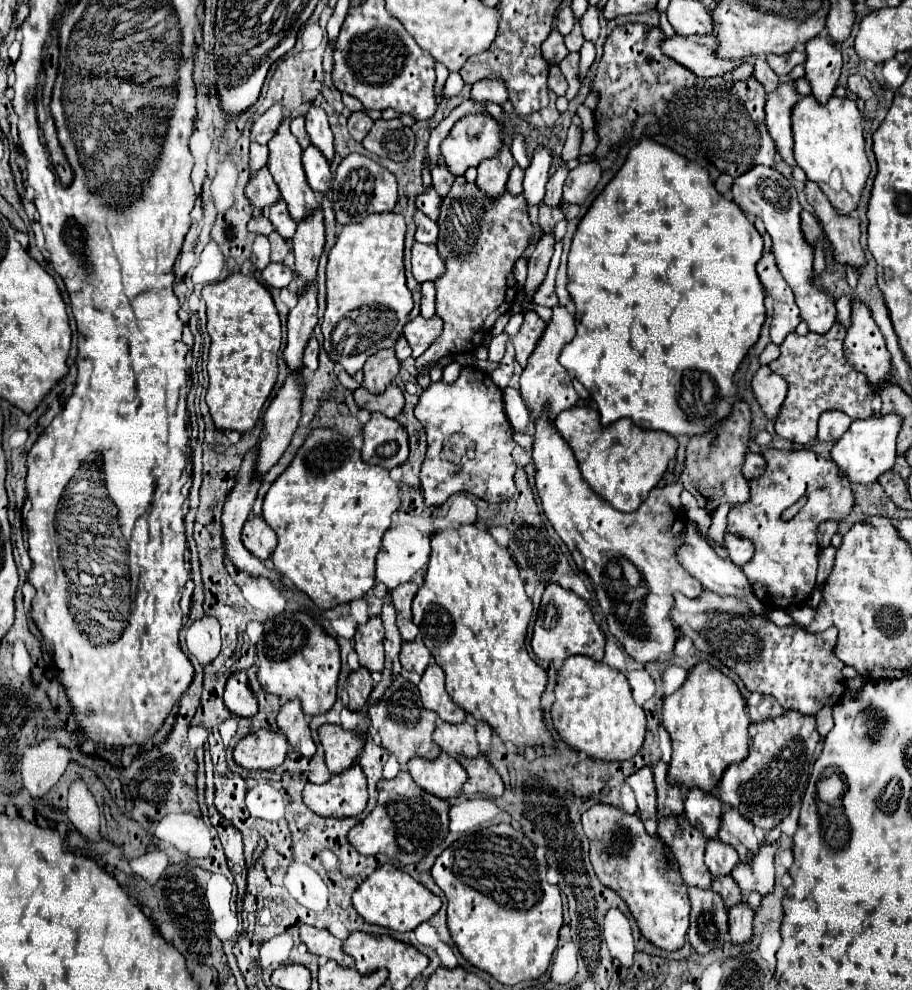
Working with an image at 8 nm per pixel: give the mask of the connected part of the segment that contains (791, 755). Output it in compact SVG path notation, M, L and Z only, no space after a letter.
M790 710L778 718L756 722L756 730L758 734L752 740L748 758L724 772L716 794L724 804L736 808L756 828L768 832L778 826L802 798L810 778L810 764L816 760L820 734L816 730L814 716Z

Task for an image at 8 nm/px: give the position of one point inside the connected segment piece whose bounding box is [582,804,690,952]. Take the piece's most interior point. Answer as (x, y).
(640, 869)

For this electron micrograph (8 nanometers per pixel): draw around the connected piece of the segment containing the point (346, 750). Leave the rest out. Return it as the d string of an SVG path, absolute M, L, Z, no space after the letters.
M322 724L318 728L318 736L326 752L326 766L330 774L344 772L356 764L366 744L366 736L362 732L346 730L340 724Z

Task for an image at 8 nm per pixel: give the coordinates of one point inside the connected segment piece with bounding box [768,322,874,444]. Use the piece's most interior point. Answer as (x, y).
(819, 378)

